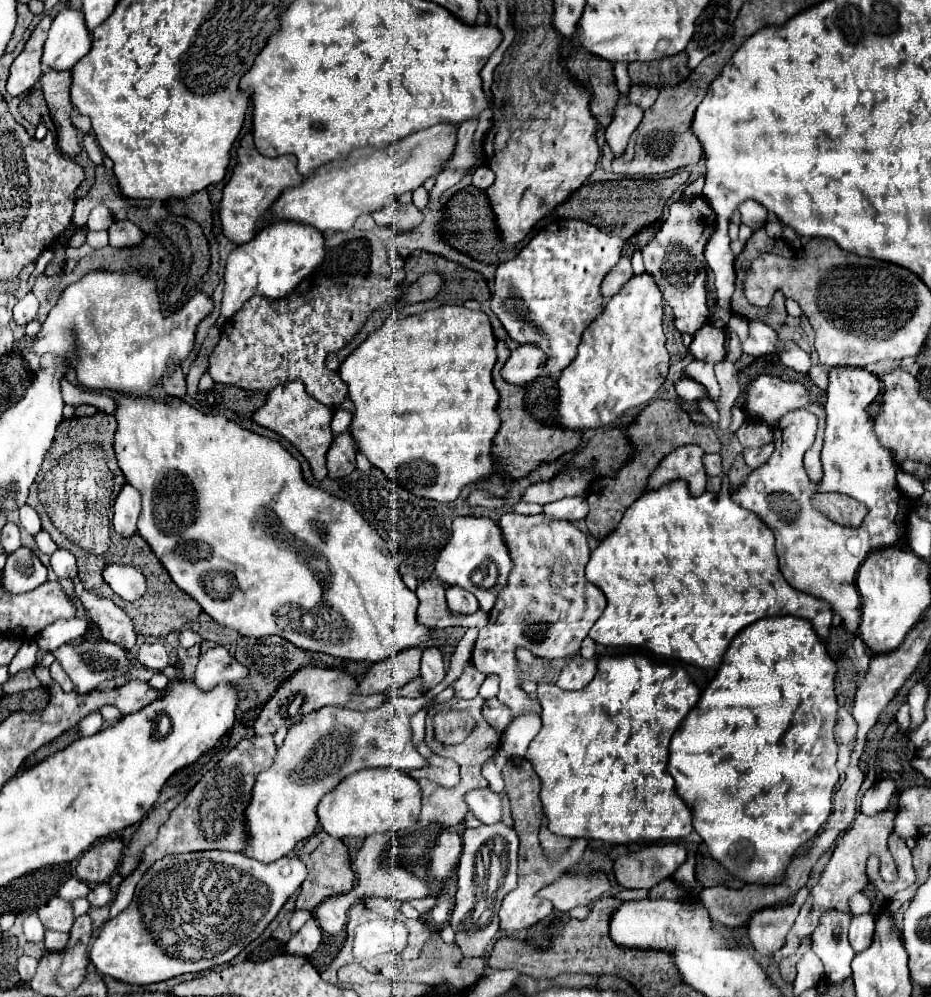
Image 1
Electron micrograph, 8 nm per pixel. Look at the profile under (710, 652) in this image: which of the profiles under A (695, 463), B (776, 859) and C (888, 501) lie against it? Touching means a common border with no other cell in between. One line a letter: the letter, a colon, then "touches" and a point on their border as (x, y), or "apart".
A: touches (674, 480)
B: touches (771, 617)
C: touches (777, 553)

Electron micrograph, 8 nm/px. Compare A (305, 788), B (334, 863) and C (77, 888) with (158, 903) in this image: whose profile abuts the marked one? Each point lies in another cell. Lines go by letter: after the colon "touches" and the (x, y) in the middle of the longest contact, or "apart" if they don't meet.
A: touches (260, 860)
B: touches (306, 869)
C: apart

